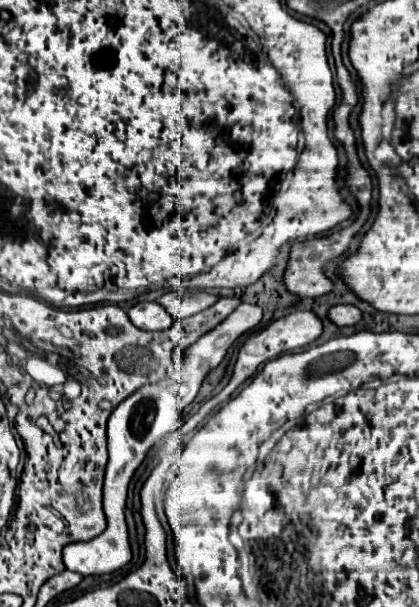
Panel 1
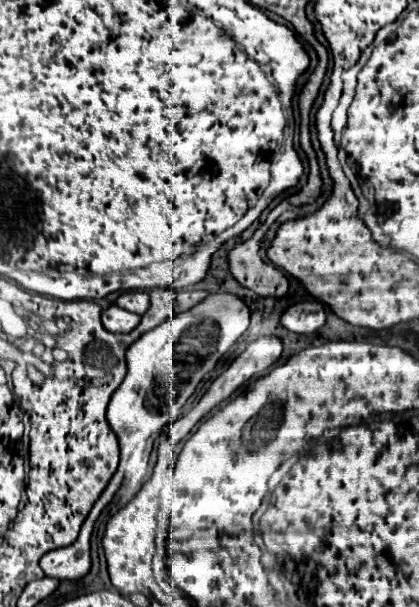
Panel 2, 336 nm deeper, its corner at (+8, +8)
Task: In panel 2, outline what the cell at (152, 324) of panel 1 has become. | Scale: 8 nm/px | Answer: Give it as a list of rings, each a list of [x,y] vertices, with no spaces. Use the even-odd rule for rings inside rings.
[[[110,305],[108,309],[102,311],[102,325],[110,333],[130,333],[138,323],[140,323],[140,315],[120,309],[116,305]]]

